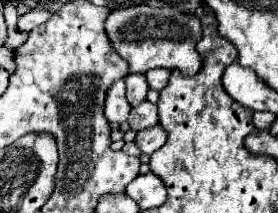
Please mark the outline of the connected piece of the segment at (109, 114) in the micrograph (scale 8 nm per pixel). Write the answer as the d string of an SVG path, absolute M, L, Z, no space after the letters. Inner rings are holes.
M118 80L118 82L112 84L112 88L106 94L106 110L104 110L106 112L106 118L110 122L116 122L116 124L126 122L128 120L128 114L132 110L132 106L126 100L124 88L126 88L124 80Z

